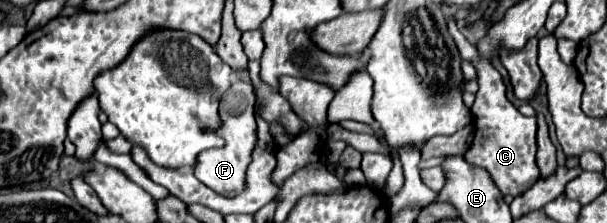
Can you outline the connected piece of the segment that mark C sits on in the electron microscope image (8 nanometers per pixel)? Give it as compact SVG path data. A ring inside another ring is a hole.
M449 19L449 33L459 47L461 57L475 67L477 83L479 83L479 91L477 91L475 103L471 107L471 113L475 117L475 139L463 157L467 163L487 169L487 173L491 173L491 179L495 181L497 189L503 195L517 197L517 195L525 193L539 179L539 167L535 163L537 119L525 117L517 111L517 107L513 107L513 103L505 97L505 83L503 83L499 71L485 57L479 55L479 51L473 43L469 43L461 35L461 31L457 29L453 19Z

